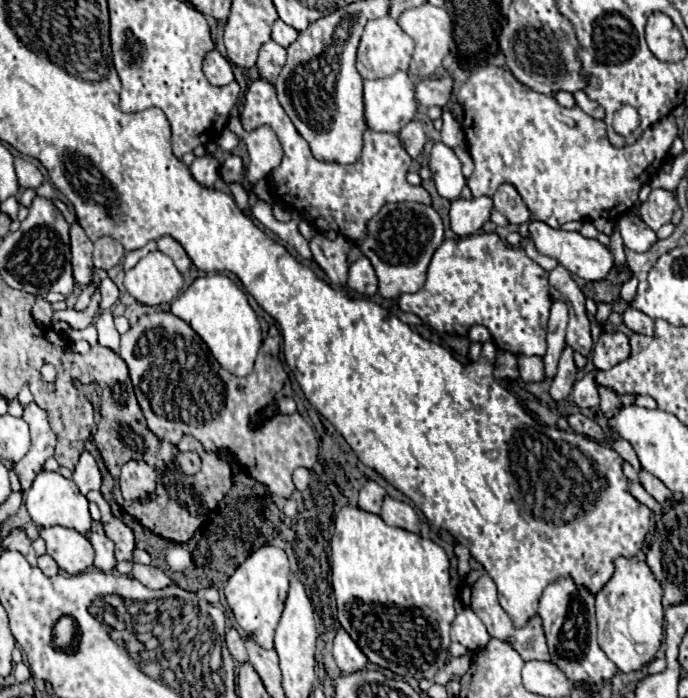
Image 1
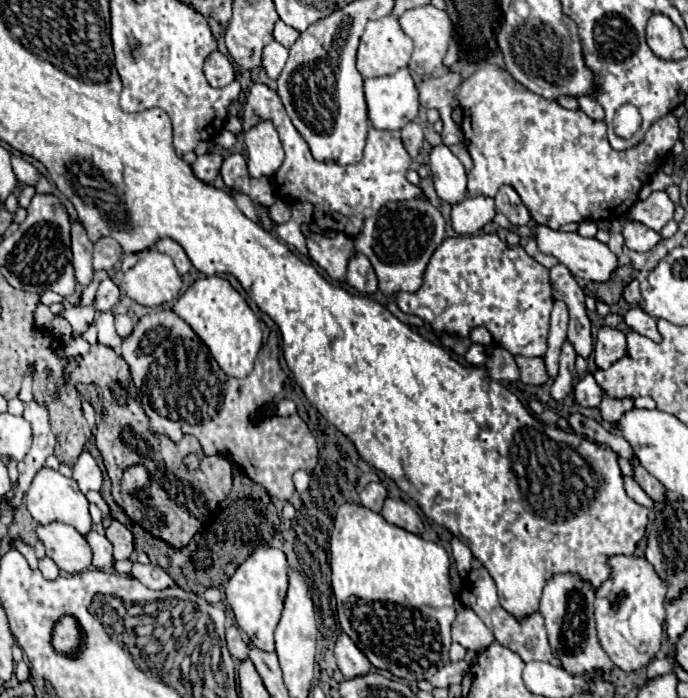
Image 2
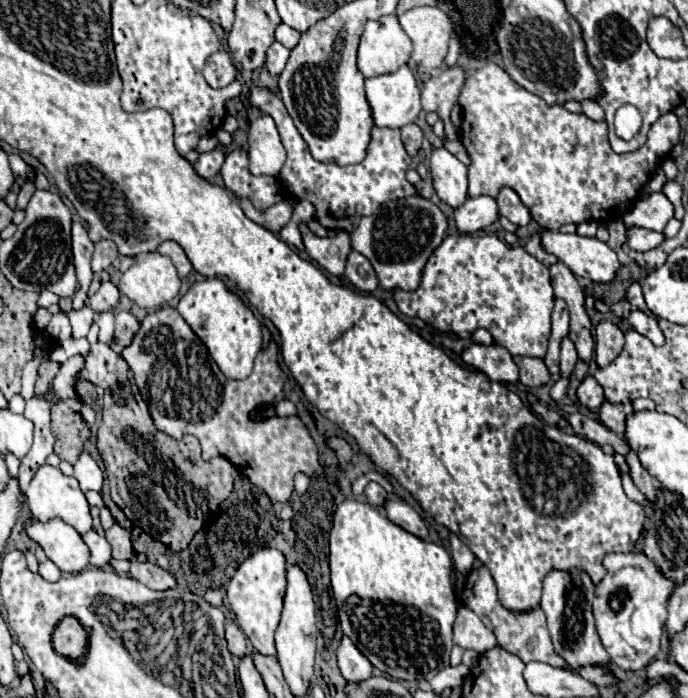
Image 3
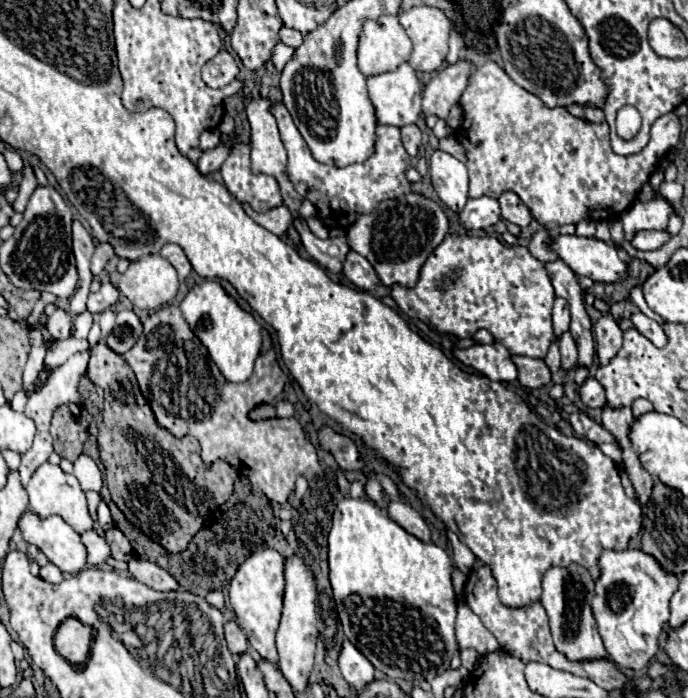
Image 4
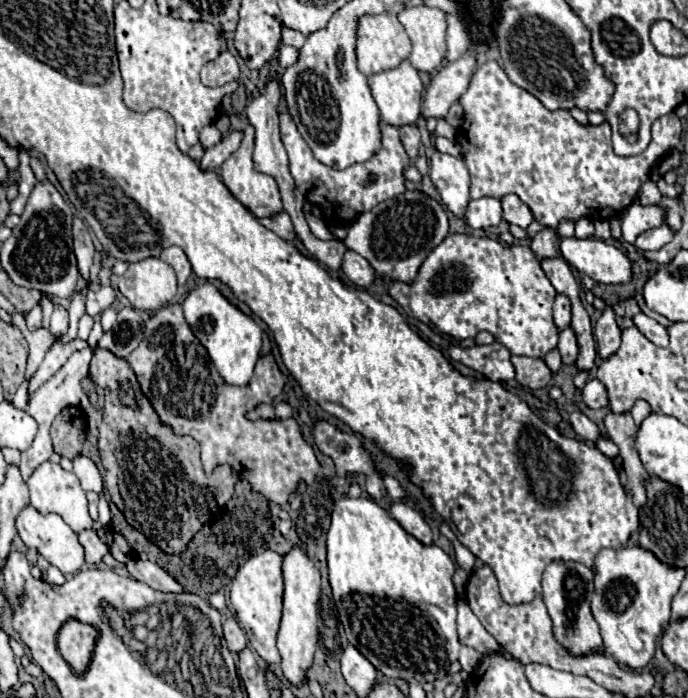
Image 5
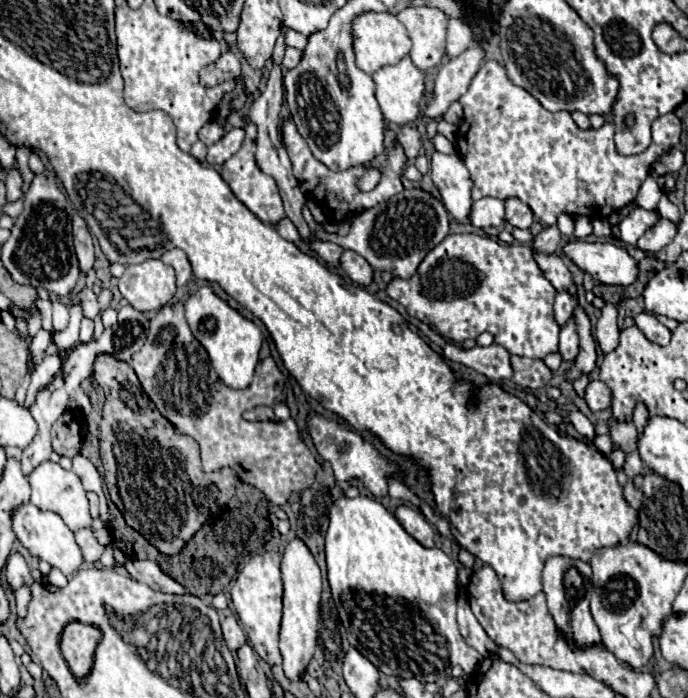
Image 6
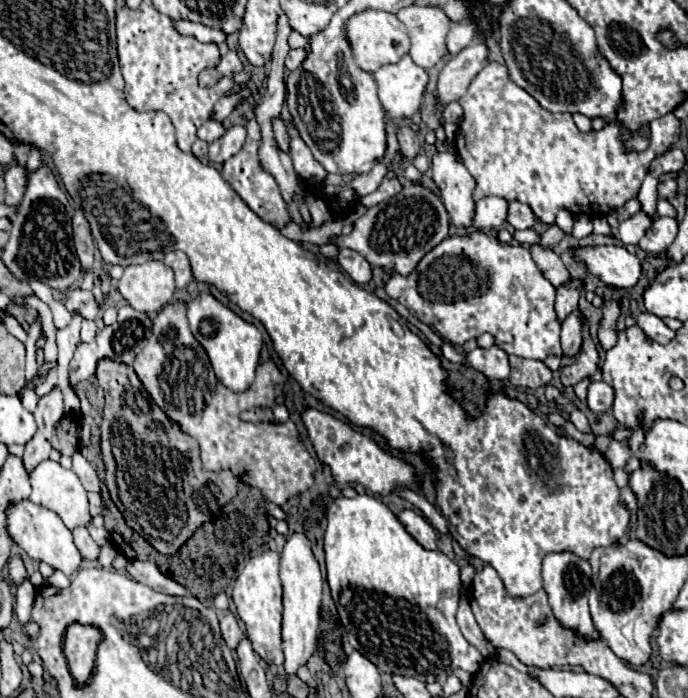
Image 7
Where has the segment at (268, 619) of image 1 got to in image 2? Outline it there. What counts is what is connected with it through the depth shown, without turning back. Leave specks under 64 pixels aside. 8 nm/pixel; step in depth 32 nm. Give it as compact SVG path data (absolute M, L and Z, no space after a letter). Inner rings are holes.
M260 546L252 556L248 556L248 560L236 568L234 576L228 580L224 588L226 600L236 616L238 626L260 650L274 652L274 628L280 620L286 590L288 590L286 554L270 546Z

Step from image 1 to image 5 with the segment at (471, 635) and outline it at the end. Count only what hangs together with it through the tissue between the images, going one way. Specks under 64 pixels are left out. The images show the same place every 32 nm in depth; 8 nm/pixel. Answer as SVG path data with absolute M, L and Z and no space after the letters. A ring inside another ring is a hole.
M458 600L458 622L456 624L458 624L458 638L464 646L470 646L484 656L500 650L500 644L498 648L494 648L492 634L486 632L486 628L480 624L476 614L468 608L464 600Z

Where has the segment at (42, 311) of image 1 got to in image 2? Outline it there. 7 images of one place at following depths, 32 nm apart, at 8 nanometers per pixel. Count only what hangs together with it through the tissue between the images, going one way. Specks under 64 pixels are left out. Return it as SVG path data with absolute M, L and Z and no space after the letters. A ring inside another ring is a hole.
M38 302L36 310L34 310L34 322L36 322L36 326L38 328L48 328L50 322L52 322L52 318L54 318L54 314L50 312L50 308L46 304Z

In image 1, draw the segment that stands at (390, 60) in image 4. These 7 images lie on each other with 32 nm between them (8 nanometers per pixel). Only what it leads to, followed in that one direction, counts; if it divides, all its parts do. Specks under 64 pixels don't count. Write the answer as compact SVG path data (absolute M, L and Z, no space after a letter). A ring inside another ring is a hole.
M382 16L378 20L370 20L364 26L364 34L362 34L362 40L360 40L360 46L358 46L356 68L358 68L362 78L368 78L368 80L386 78L386 76L392 76L398 70L408 70L412 52L414 52L412 38L398 26L398 22L394 18Z

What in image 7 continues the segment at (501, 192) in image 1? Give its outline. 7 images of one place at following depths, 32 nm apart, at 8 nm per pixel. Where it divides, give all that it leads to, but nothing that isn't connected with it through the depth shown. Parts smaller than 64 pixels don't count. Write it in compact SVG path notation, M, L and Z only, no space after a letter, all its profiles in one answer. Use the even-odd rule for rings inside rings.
M512 200L512 202L508 202L508 218L506 220L516 230L526 230L526 228L532 228L532 224L534 224L534 212L526 204Z

